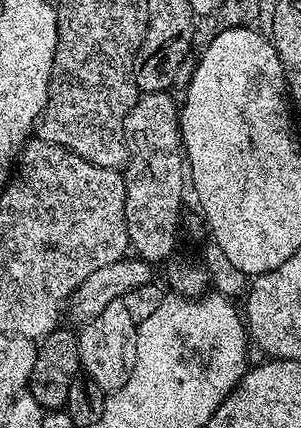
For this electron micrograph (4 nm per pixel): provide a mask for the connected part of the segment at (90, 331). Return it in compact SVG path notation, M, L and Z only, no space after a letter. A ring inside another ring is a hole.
M124 300L107 303L99 315L84 322L80 326L77 338L79 339L79 359L84 376L89 377L99 387L111 394L127 379L131 379L131 371L135 367L135 343L137 342L138 322L131 319Z

